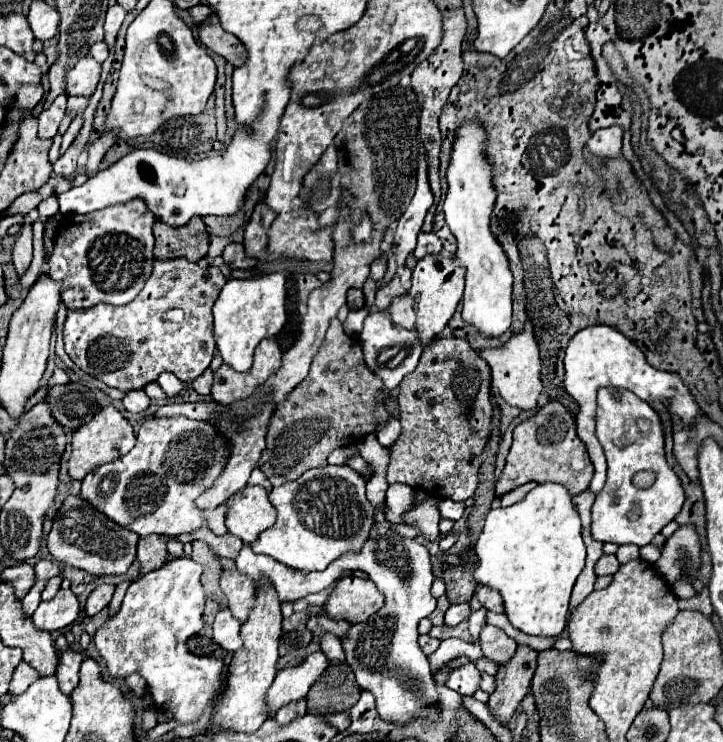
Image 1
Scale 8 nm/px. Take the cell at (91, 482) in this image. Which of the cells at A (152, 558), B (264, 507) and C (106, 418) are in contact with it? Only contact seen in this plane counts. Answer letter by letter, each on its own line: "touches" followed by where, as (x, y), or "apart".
A: touches (155, 533)
B: touches (224, 518)
C: touches (111, 461)

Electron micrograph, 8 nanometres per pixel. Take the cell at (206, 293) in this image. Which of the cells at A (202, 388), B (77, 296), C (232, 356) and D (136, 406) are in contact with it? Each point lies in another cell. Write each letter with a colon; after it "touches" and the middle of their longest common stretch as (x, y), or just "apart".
A: touches (199, 375)
B: touches (118, 304)
C: touches (212, 315)
D: touches (134, 389)

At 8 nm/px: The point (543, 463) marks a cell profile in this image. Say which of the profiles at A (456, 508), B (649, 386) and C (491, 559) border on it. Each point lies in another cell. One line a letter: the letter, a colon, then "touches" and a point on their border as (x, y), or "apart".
A: apart
B: touches (586, 450)
C: touches (559, 483)

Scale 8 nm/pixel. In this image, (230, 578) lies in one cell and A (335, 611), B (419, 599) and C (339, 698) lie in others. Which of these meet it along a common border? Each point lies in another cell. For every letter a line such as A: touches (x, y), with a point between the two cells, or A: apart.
A: apart
B: touches (246, 574)
C: apart

